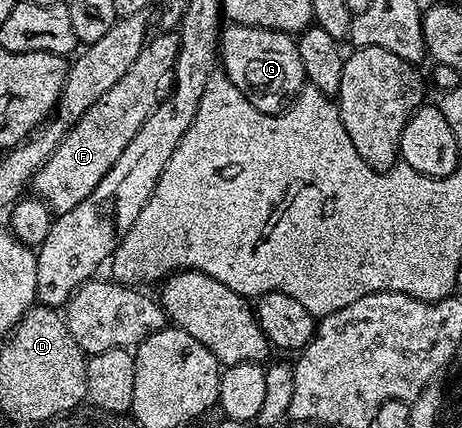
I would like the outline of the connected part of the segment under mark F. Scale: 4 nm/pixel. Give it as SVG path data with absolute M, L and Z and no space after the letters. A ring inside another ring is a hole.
M163 30L160 36L152 35L137 54L137 62L129 66L128 72L81 114L81 118L61 138L57 150L37 170L30 187L35 188L34 195L42 200L52 213L68 212L77 206L77 202L85 202L89 194L93 194L93 186L109 174L113 162L121 158L121 150L133 142L133 134L141 130L145 118L157 110L157 106L171 92L173 73L177 54L179 53L179 34L175 30Z

